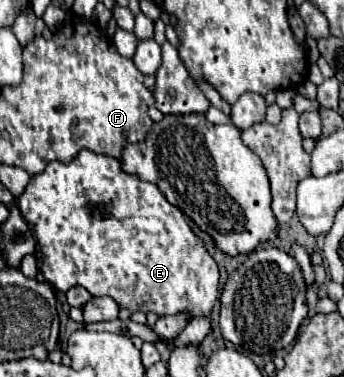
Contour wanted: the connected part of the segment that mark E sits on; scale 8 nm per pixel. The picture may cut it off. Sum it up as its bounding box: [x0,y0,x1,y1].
[18,150,218,316]

